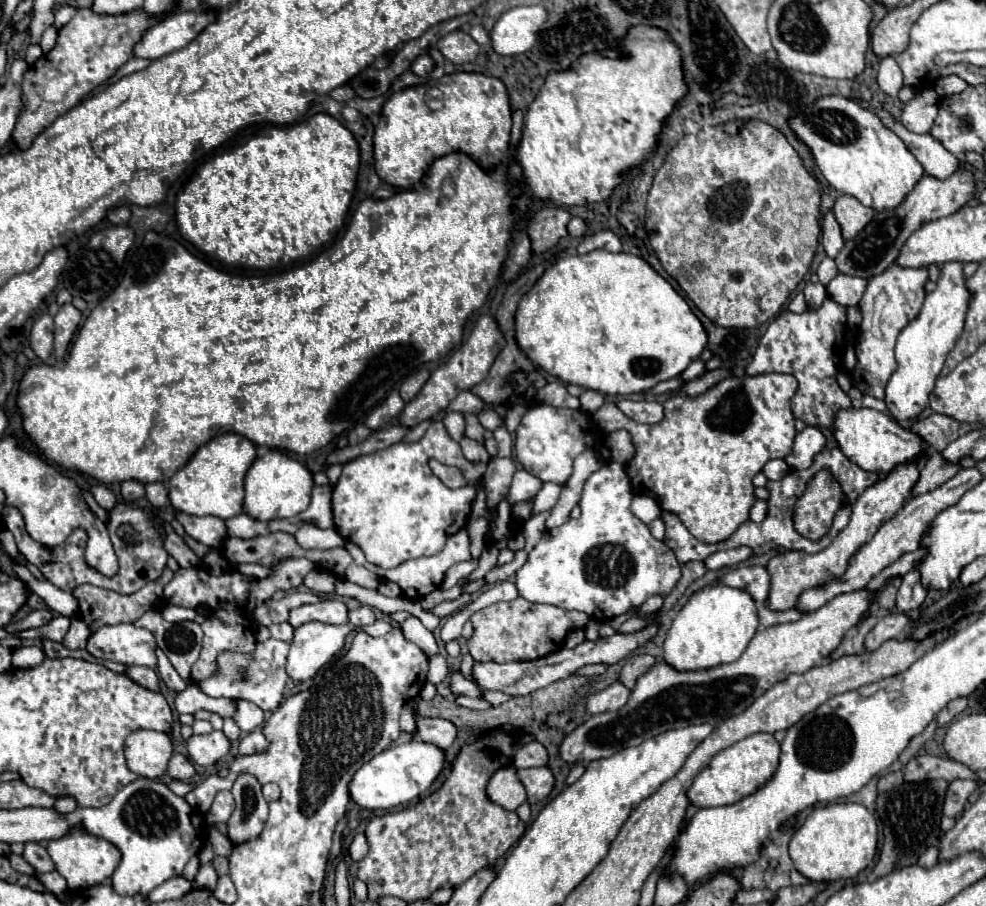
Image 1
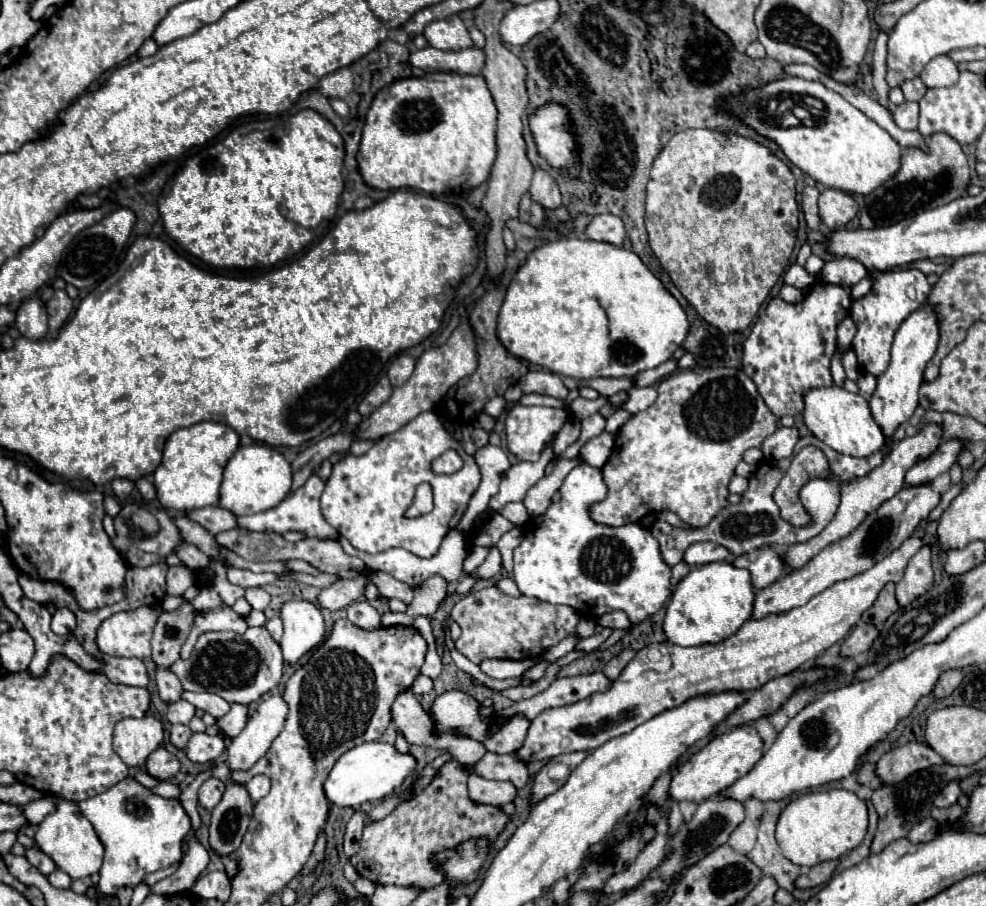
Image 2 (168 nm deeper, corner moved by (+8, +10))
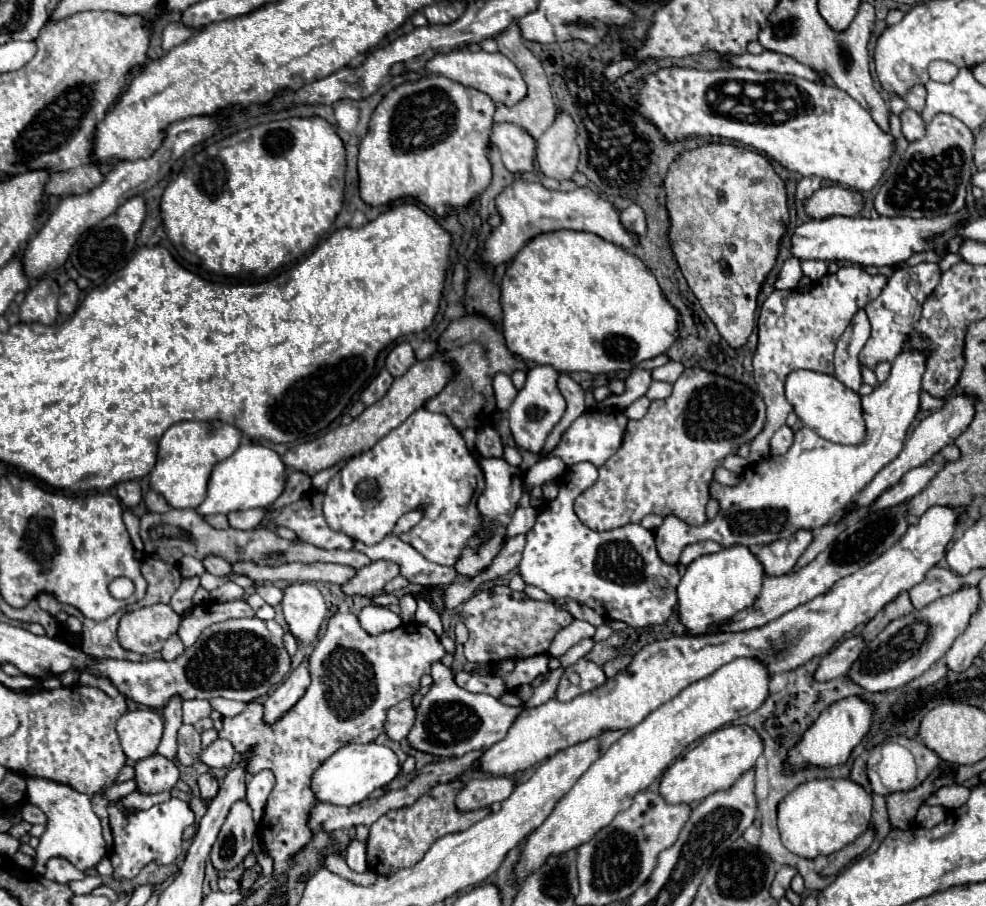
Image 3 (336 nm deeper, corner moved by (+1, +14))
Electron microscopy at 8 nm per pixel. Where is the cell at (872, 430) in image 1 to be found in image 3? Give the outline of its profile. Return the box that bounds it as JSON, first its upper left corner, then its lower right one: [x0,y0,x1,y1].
[784,370,866,444]

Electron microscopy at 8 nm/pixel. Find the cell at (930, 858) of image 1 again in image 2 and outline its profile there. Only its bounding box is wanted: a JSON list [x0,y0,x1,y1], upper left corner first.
[909,818,939,844]

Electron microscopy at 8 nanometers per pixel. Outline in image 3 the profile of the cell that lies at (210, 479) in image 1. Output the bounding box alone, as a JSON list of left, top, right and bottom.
[150,420,242,508]

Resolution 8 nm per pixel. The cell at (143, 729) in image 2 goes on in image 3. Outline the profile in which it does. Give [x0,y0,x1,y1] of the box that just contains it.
[116,710,164,762]

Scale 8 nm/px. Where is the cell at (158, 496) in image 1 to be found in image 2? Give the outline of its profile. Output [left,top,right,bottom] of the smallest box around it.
[135,478,157,502]

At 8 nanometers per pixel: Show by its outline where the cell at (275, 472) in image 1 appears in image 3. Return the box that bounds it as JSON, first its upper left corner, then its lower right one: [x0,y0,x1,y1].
[196,444,286,516]

